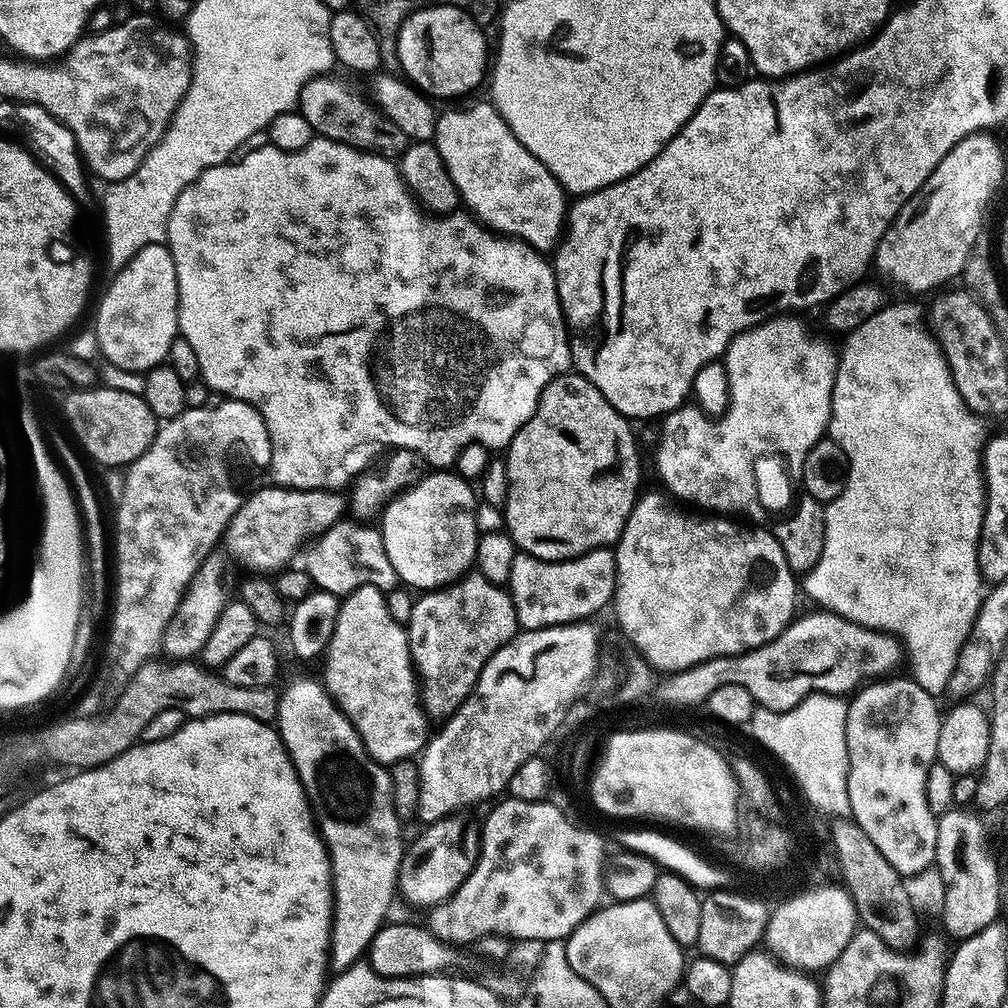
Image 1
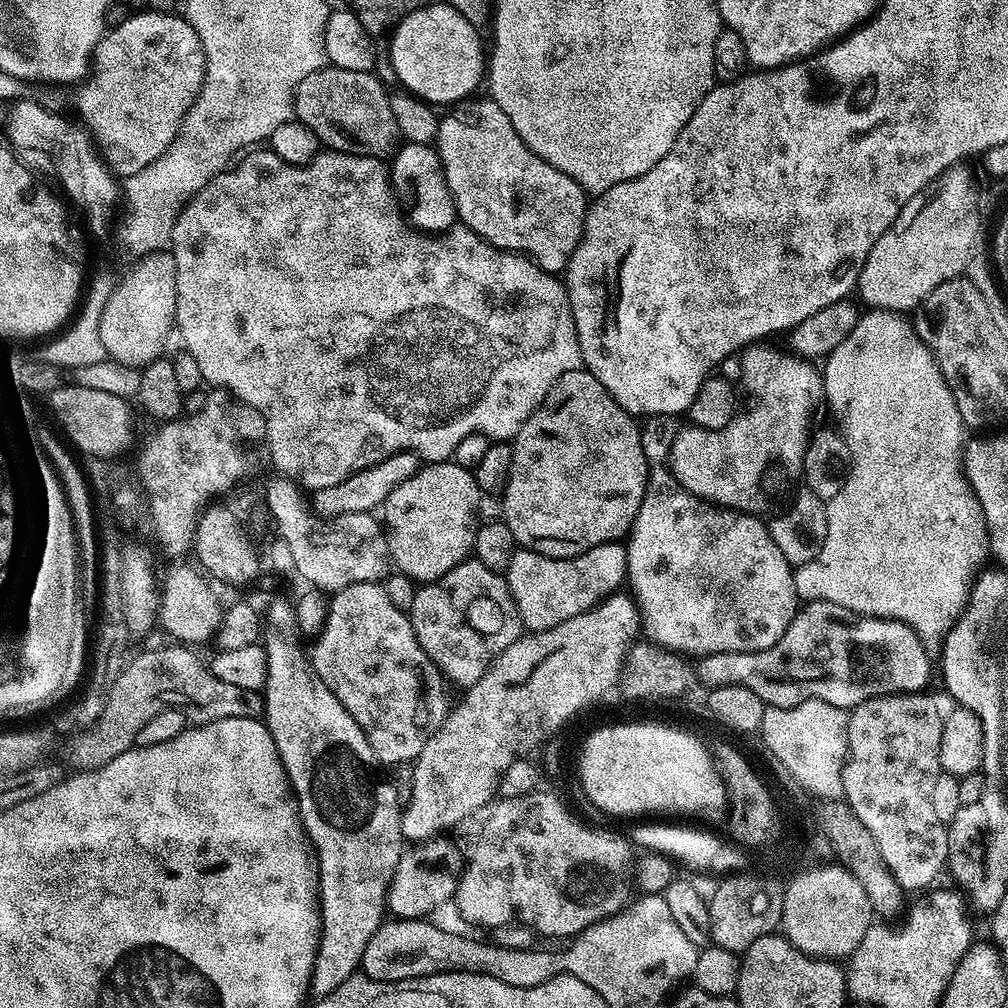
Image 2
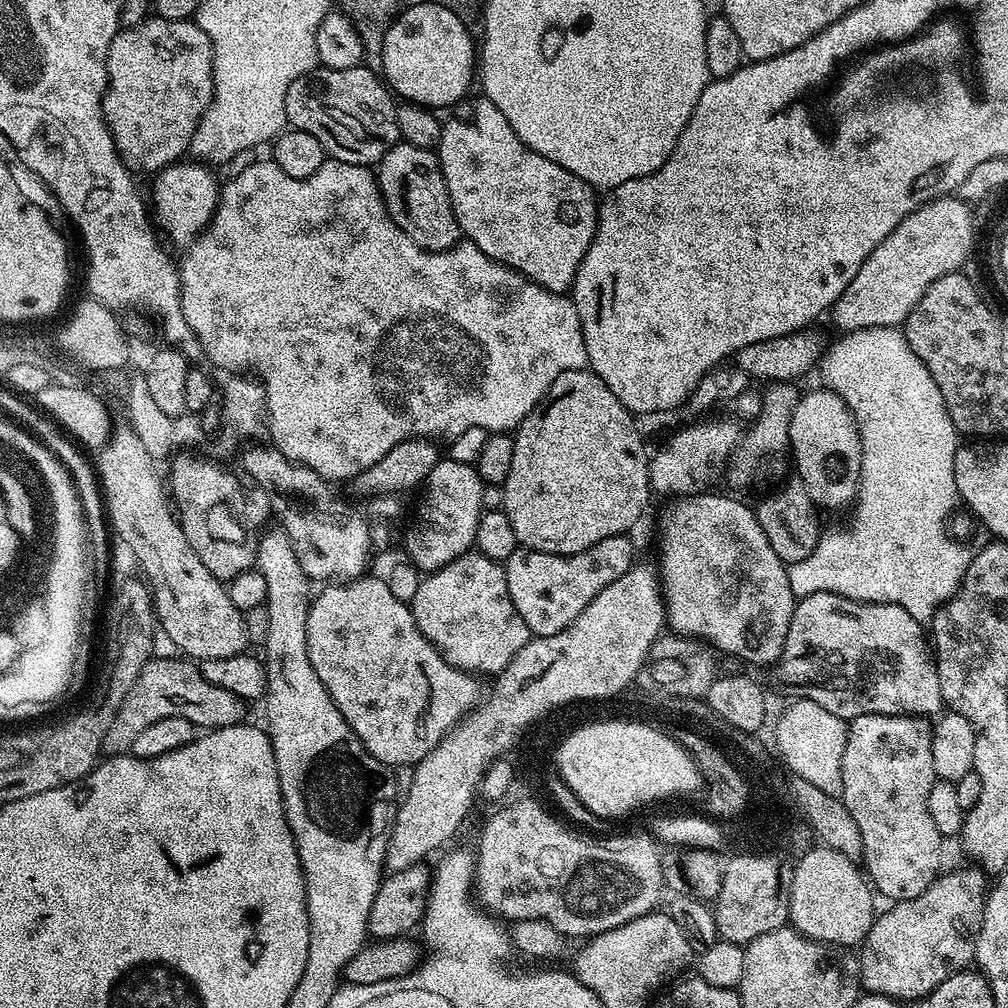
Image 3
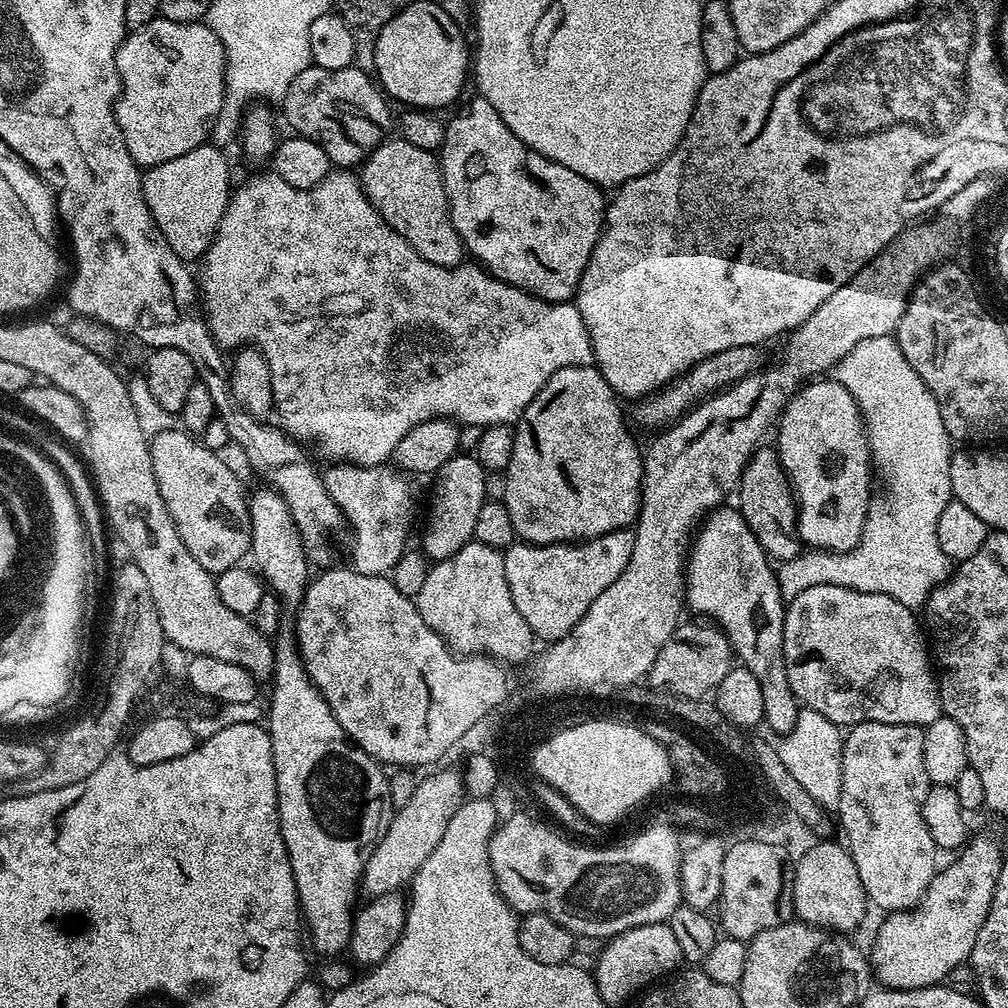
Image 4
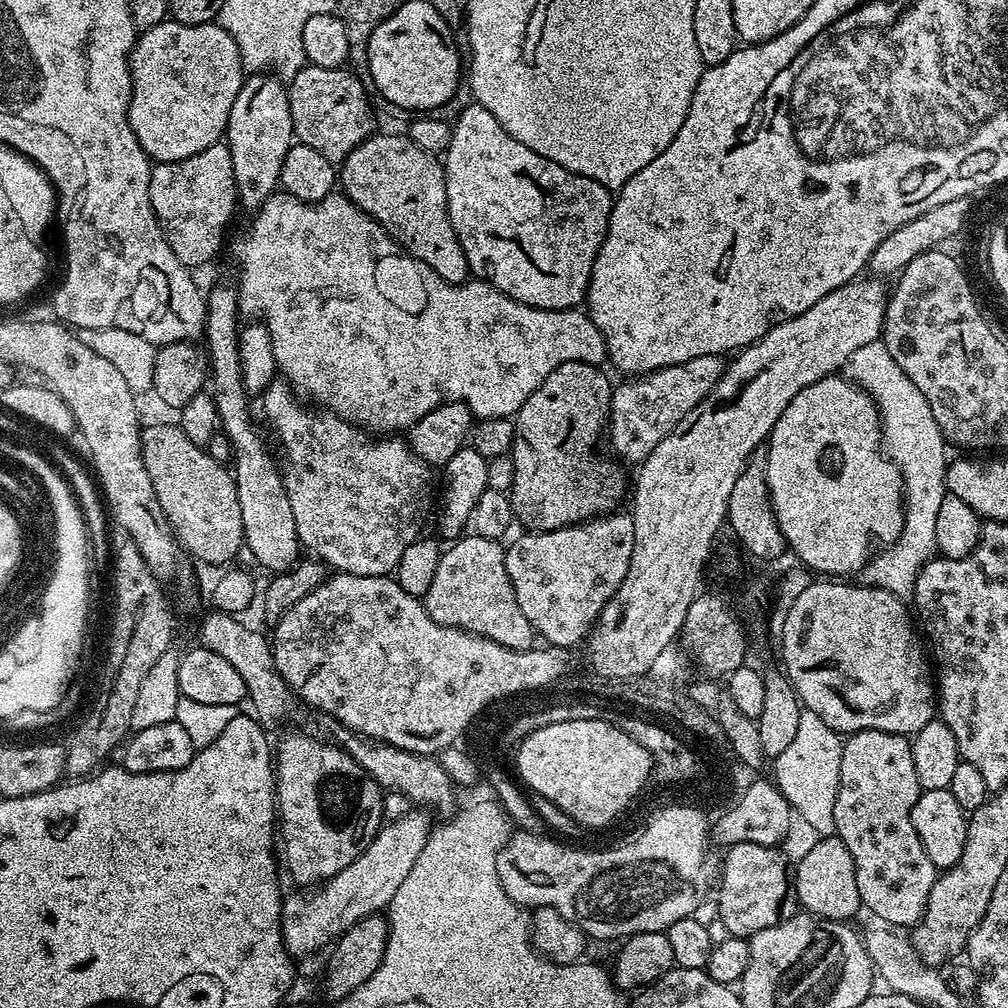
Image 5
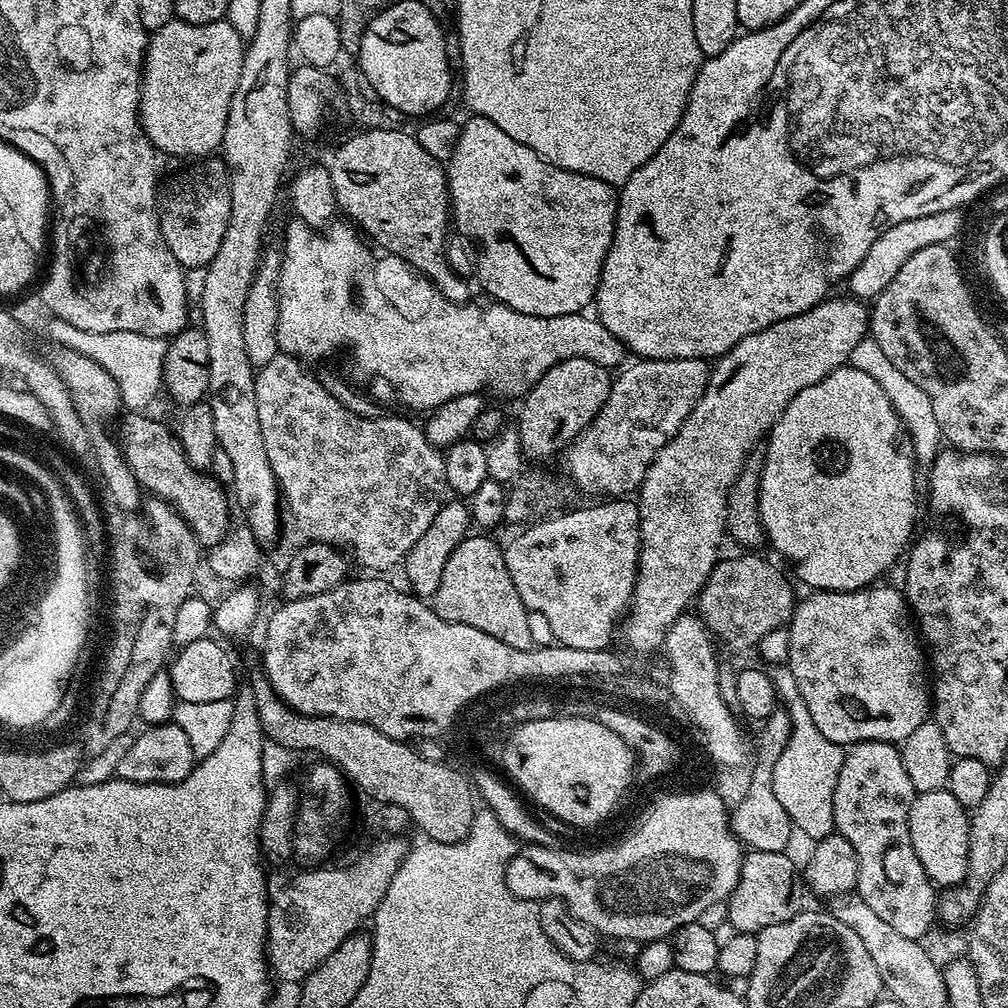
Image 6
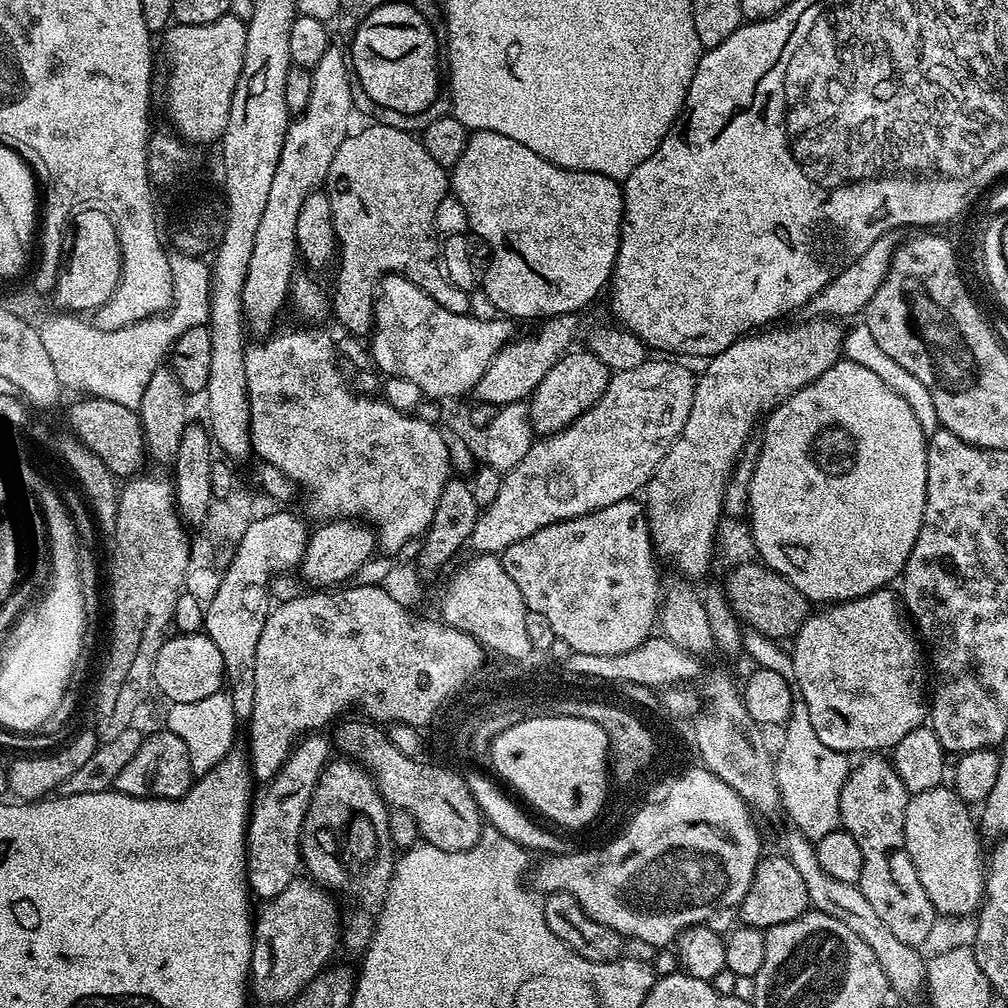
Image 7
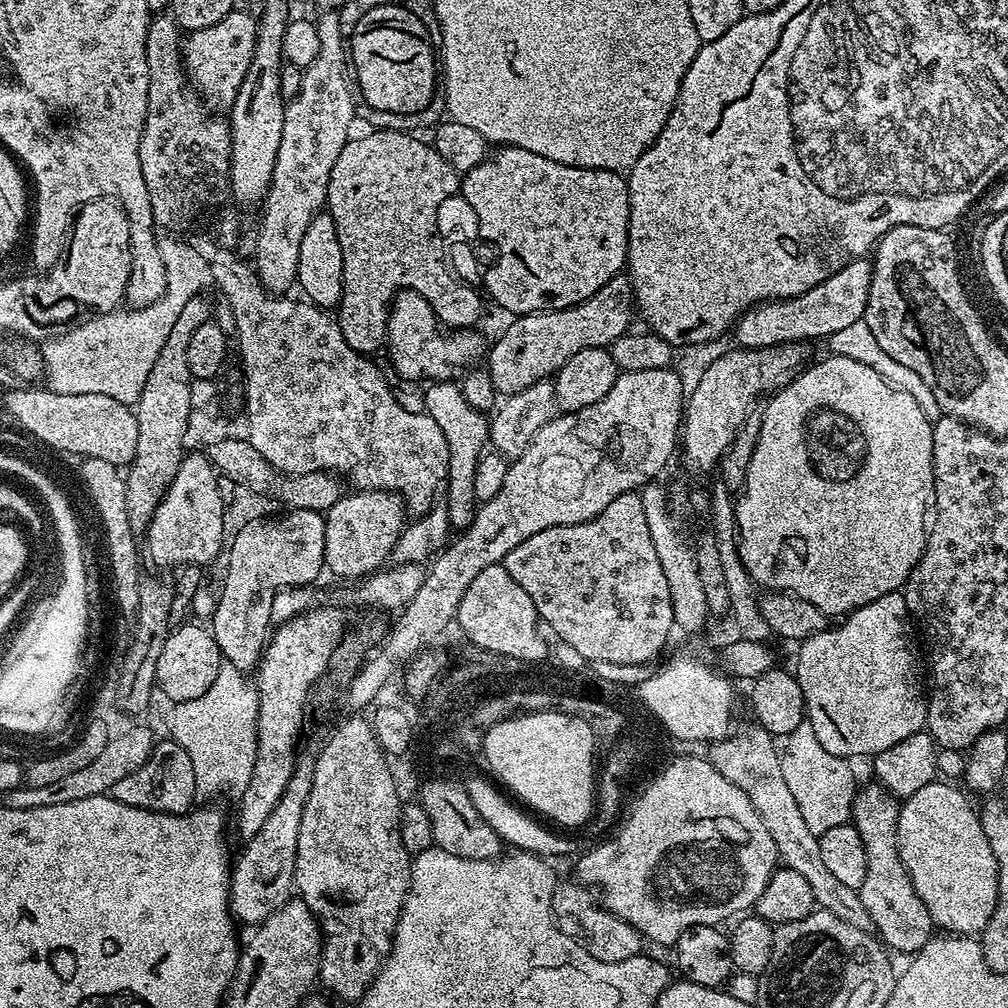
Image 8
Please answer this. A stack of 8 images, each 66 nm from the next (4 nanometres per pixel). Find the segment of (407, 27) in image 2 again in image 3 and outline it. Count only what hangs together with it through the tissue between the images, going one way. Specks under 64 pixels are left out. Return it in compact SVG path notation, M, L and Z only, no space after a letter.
M421 2L418 6L403 12L388 27L388 33L384 35L384 44L380 47L380 61L384 67L383 79L401 101L409 104L421 104L423 108L433 110L455 106L469 95L468 87L471 86L472 80L474 84L474 73L478 68L478 48L477 45L472 44L475 44L474 37L469 34L463 22L444 3Z

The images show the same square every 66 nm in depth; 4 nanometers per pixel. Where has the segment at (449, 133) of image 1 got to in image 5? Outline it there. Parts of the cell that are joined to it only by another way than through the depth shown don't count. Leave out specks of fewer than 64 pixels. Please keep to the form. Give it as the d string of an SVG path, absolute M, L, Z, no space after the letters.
M468 102L468 105L457 114L456 120L454 119L450 146L442 157L442 163L446 178L448 217L454 226L454 234L468 259L469 273L475 279L484 280L502 294L506 294L526 306L534 306L542 310L558 310L559 312L564 312L567 308L579 309L585 303L588 294L590 274L594 270L594 258L606 238L614 199L610 189L602 186L602 182L598 182L594 178L567 172L562 166L558 166L558 162L550 162L550 158L542 158L542 154L534 154L534 150L530 150L530 146L522 146L522 142L518 142L518 138L506 134L506 130L502 130L502 122L498 122L498 118L494 118L494 114L490 114L490 110L486 110L486 106L475 102Z

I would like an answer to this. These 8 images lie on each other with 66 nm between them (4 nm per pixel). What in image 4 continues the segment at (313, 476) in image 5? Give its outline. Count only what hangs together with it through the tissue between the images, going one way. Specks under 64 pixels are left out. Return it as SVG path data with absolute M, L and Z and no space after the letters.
M333 463L332 468L323 469L322 477L330 498L340 508L344 516L346 528L352 531L352 560L351 567L362 574L383 576L391 573L392 568L402 558L409 547L408 535L412 532L412 515L416 512L416 500L412 497L412 484L407 475L395 466L387 463L362 466L361 464Z

